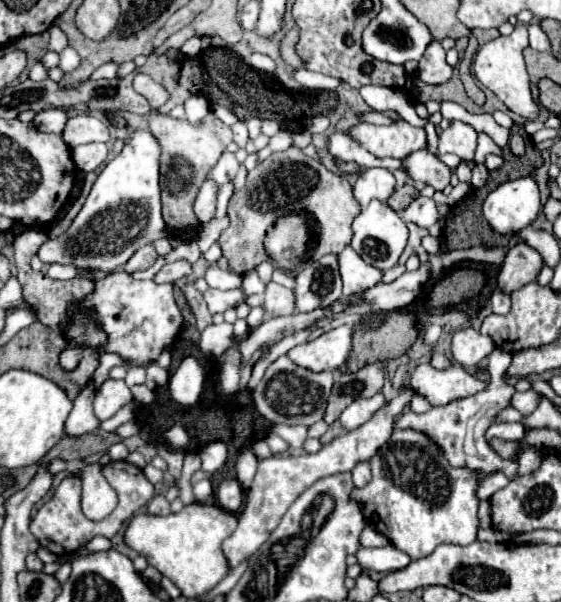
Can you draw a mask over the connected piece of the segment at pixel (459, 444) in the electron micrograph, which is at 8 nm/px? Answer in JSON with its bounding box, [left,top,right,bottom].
[395,349,517,475]

